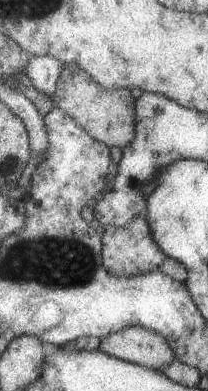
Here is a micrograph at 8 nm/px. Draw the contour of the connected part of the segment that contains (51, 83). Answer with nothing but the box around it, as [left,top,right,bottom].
[27,55,63,98]

